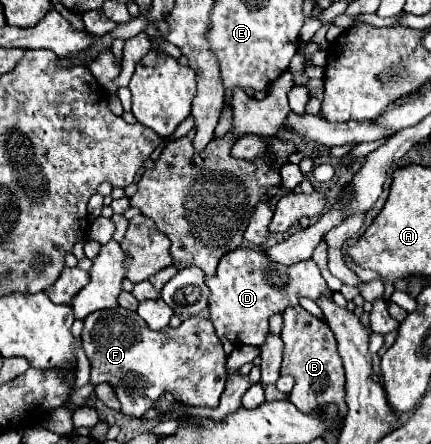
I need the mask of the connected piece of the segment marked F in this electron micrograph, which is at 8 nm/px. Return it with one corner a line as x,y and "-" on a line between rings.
117,306
87,316
85,328
81,332
81,340
83,340
83,350
91,362
91,384
109,382
117,392
121,410
129,416
137,416
137,418
143,416
147,410
155,406
157,398
165,392
175,394
175,398
183,404
213,408
219,404
219,396
225,390
225,352
213,330
213,324
207,318
193,316
189,320
183,320
183,324
177,328
165,326
163,330
153,332
137,316
137,312

